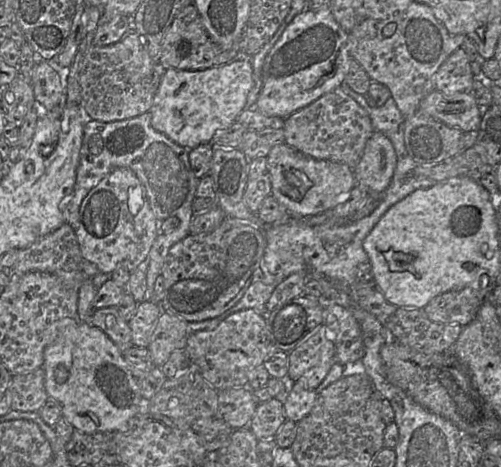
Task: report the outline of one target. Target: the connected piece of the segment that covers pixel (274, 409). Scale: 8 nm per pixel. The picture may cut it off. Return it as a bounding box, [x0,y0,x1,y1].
[248,397,286,441]

